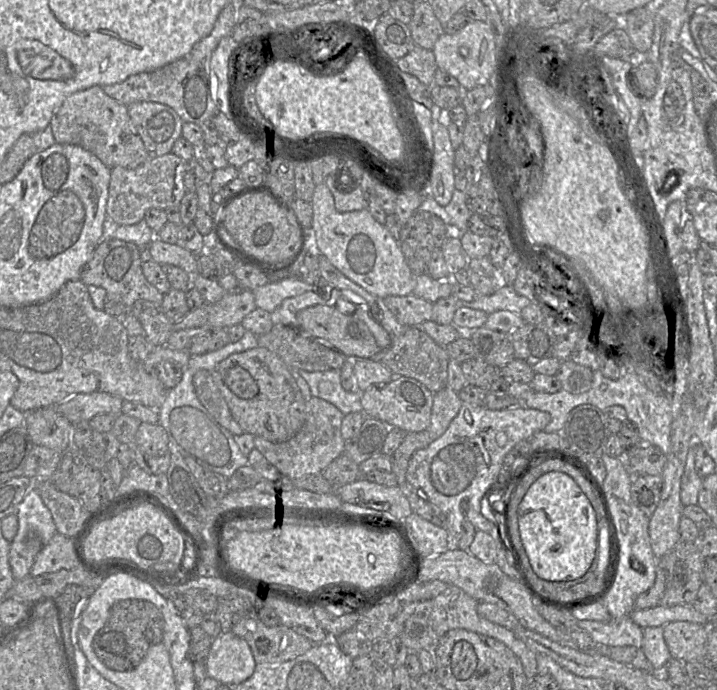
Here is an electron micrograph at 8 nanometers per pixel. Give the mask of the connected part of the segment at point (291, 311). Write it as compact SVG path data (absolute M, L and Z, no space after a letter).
M333 288L328 300L323 299L318 293L307 291L298 296L285 299L272 313L271 319L274 325L293 325L297 327L297 313L314 305L326 305L334 307L337 300L348 298L338 288Z

